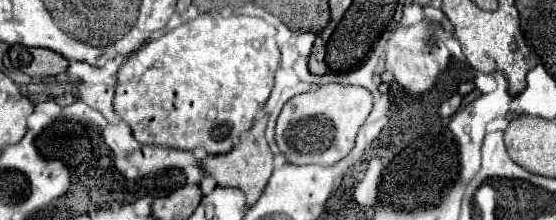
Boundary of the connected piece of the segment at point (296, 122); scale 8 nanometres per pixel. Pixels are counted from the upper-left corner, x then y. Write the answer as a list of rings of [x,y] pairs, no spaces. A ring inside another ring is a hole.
[[[329,83],[315,91],[289,99],[277,119],[275,141],[281,153],[293,165],[335,165],[355,147],[355,135],[371,113],[373,97],[367,89],[355,85]]]

